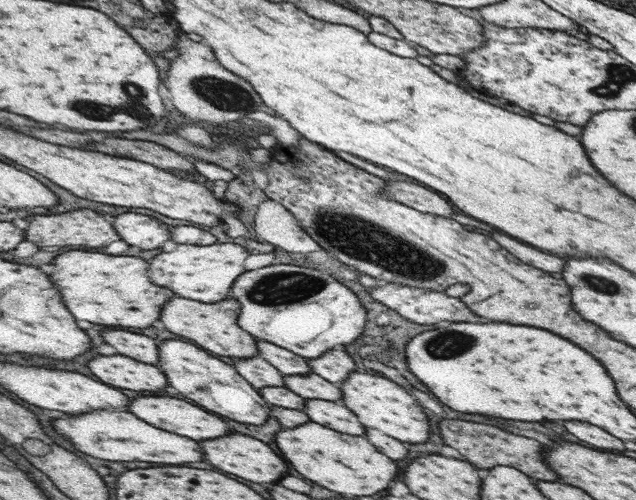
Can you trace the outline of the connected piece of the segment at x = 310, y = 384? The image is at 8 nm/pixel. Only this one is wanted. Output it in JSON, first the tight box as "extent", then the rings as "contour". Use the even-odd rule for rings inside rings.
{"extent":[284,372,342,402],"contour":[[[312,372],[306,376],[284,376],[284,386],[306,400],[312,400],[312,398],[330,400],[330,402],[342,400],[342,392],[336,384],[330,384]]]}

